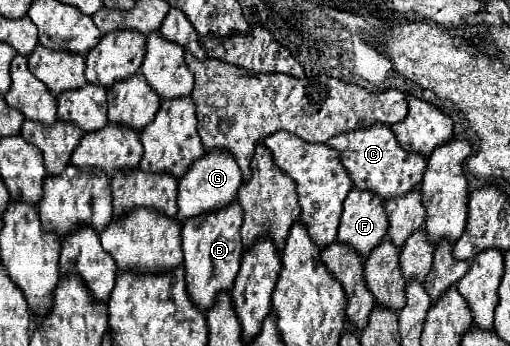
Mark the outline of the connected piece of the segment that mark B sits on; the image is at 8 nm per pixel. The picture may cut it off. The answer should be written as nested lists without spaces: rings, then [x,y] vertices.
[[[232,203],[224,209],[218,209],[196,219],[188,219],[182,225],[182,249],[184,249],[184,271],[186,271],[186,291],[192,303],[200,311],[208,311],[220,293],[228,293],[234,285],[236,273],[242,259],[240,243],[240,225],[242,225],[242,207]]]

